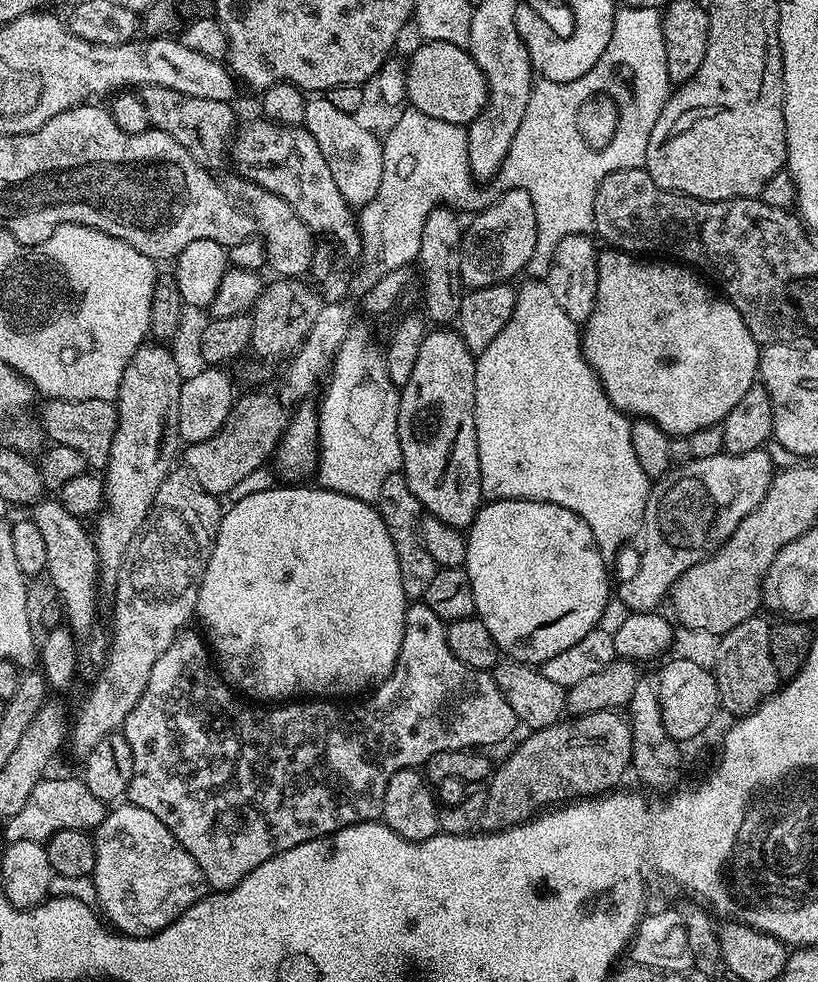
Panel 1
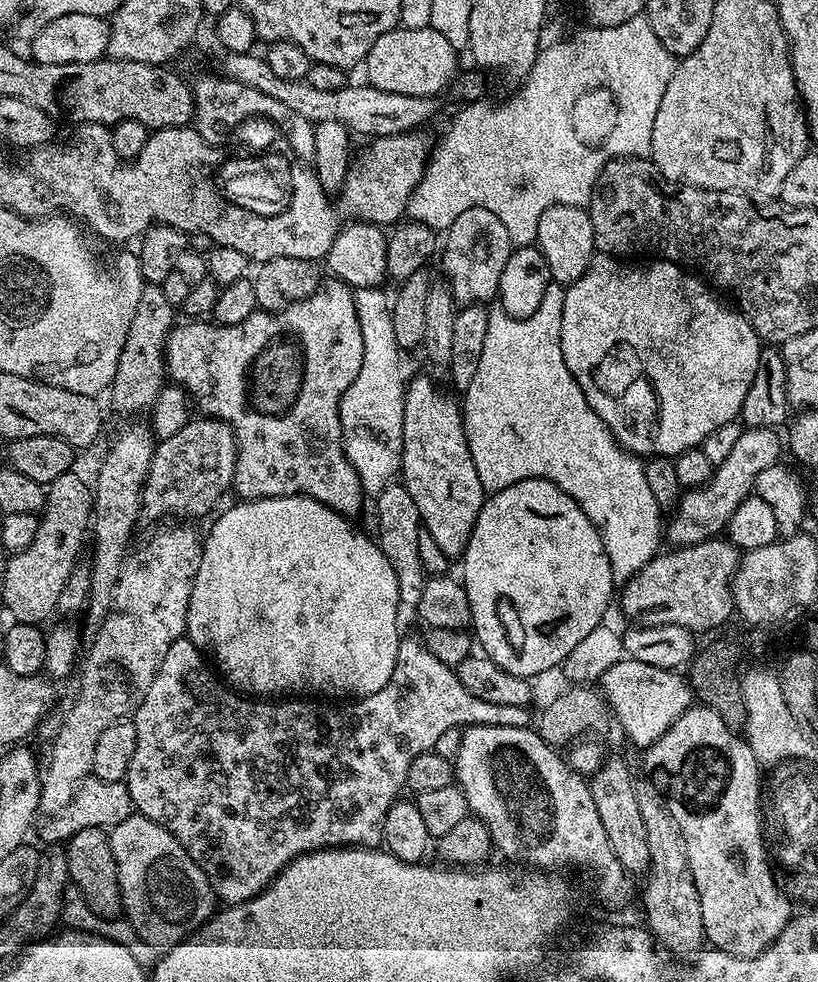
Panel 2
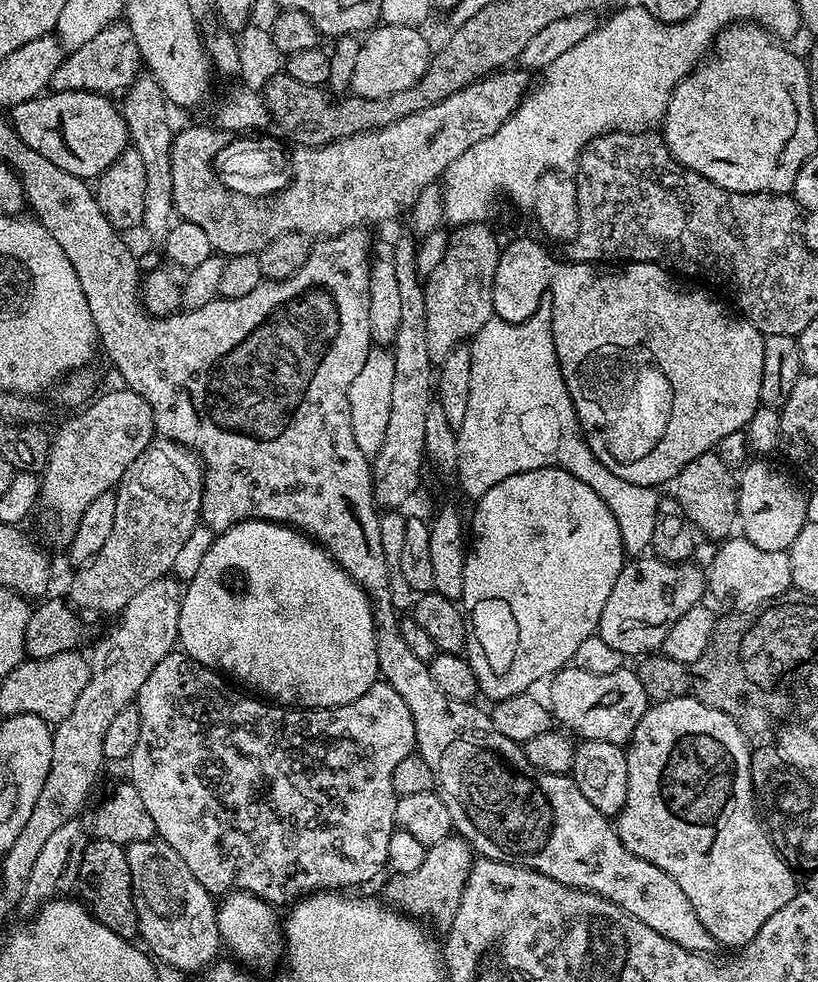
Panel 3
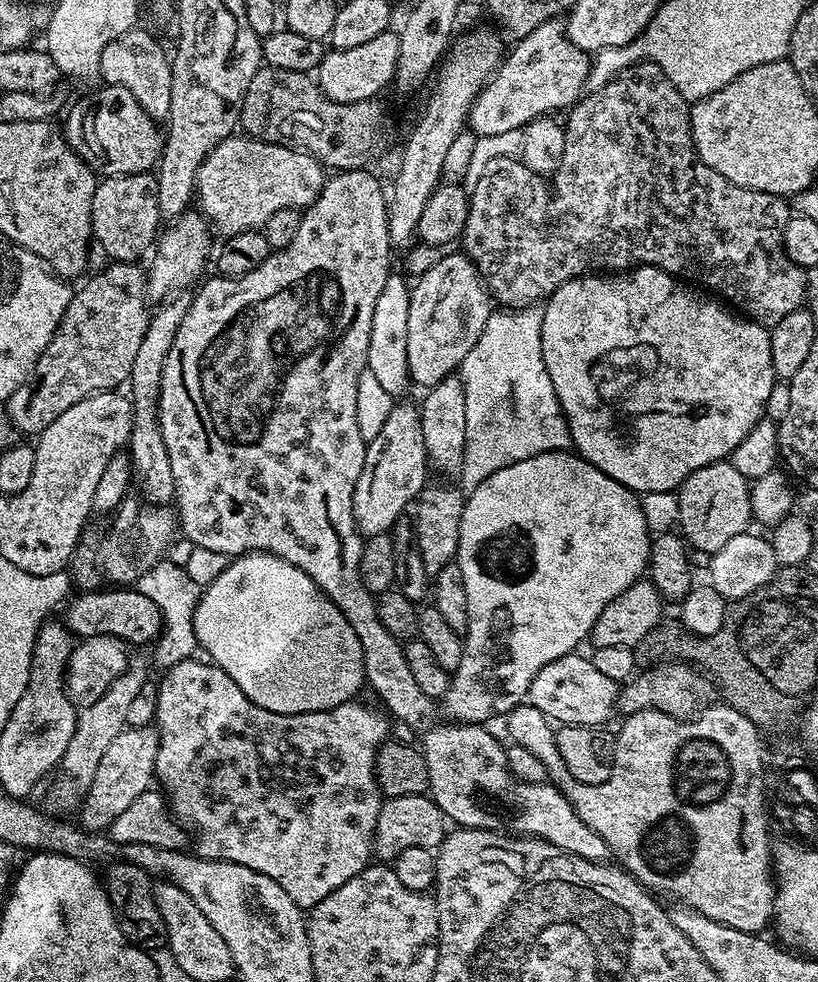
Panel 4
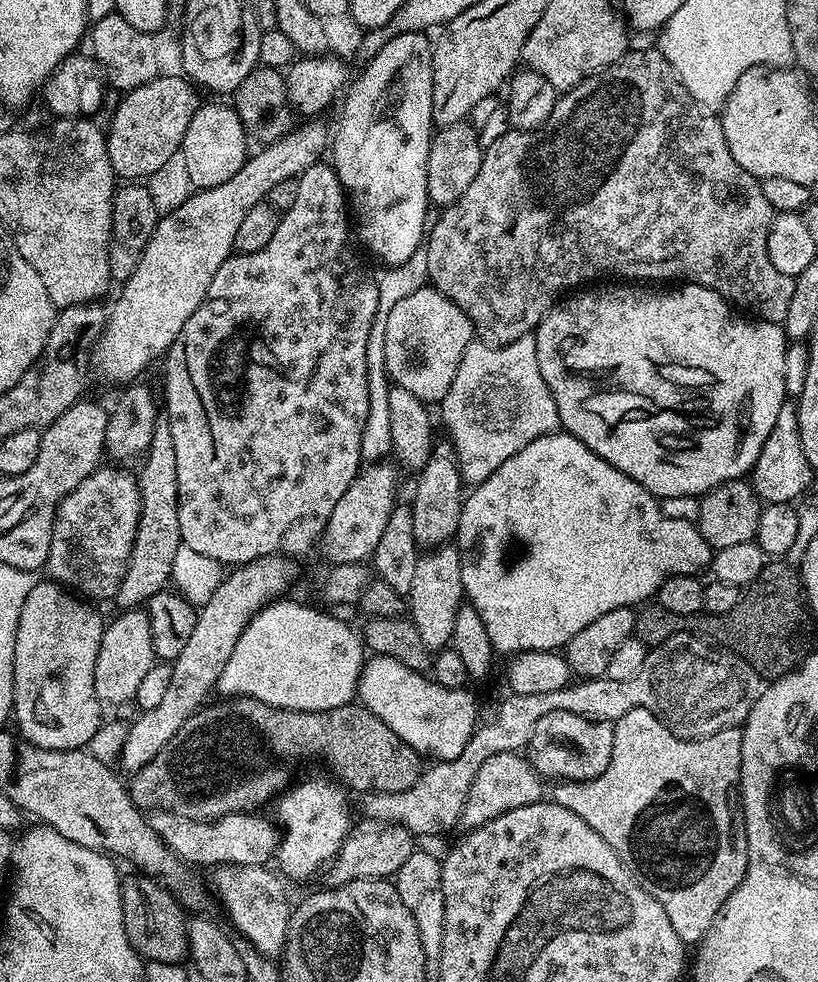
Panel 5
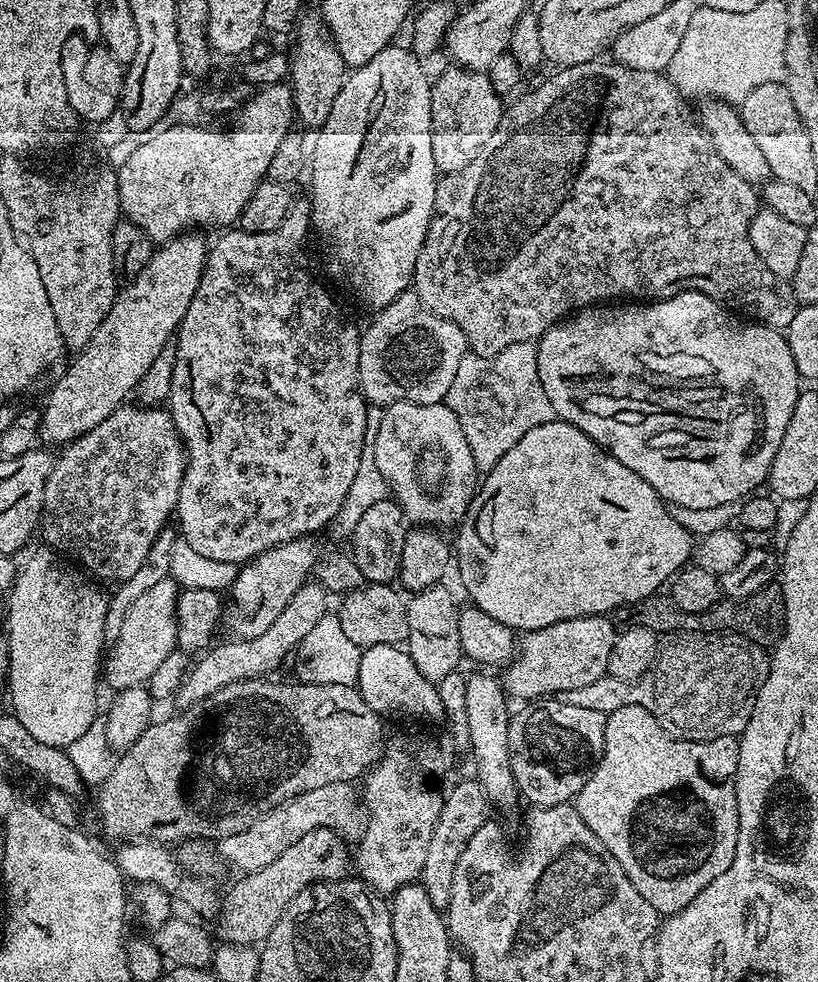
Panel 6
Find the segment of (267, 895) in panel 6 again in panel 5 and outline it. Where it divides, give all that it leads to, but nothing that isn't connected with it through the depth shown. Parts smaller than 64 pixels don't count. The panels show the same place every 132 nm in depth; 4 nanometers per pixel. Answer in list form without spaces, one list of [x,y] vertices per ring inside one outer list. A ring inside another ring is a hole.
[[[357,819],[348,829],[348,837],[336,853],[334,863],[323,873],[323,883],[329,888],[336,888],[351,880],[382,880],[395,877],[398,866],[402,866],[402,862],[410,858],[414,850],[412,843],[412,833],[400,824],[388,824],[385,820]]]

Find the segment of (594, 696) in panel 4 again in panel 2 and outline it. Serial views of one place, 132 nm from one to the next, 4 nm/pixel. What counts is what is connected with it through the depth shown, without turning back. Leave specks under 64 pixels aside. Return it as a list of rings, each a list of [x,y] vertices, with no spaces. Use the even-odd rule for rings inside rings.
[[[631,658],[618,662],[618,666],[610,666],[610,670],[602,674],[598,688],[608,701],[615,723],[617,720],[624,727],[625,734],[638,750],[658,742],[658,738],[662,738],[662,734],[666,734],[666,730],[670,730],[680,715],[694,704],[692,685],[679,671],[659,669]]]

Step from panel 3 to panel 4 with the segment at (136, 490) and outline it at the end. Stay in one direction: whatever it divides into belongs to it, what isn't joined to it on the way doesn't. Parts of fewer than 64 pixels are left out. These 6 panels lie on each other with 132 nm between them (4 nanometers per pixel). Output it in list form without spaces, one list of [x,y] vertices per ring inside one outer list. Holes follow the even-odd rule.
[[[129,494],[115,508],[114,515],[111,517],[112,529],[108,532],[108,537],[104,540],[104,545],[98,548],[98,563],[102,569],[103,575],[112,579],[111,583],[116,586],[132,586],[137,582],[143,581],[148,575],[151,567],[165,557],[165,552],[176,535],[178,530],[178,518],[175,511],[165,505],[149,506],[143,499]]]

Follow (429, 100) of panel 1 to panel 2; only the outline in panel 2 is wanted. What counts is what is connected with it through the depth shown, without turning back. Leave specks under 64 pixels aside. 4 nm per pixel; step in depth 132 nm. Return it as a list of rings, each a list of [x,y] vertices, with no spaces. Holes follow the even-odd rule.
[[[391,28],[374,46],[364,61],[363,71],[368,71],[367,83],[390,94],[414,94],[415,96],[440,96],[458,75],[456,68],[458,49],[446,42],[438,30],[427,28]]]

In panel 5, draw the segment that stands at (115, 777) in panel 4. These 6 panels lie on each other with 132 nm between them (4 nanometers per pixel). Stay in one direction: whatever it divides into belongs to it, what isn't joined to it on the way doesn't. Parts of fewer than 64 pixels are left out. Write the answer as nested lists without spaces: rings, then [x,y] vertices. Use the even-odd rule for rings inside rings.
[[[278,555],[260,556],[249,564],[233,567],[223,577],[210,600],[199,605],[190,639],[186,641],[182,654],[171,661],[170,687],[166,689],[161,704],[154,706],[154,710],[149,712],[140,712],[124,736],[124,745],[120,748],[120,764],[125,768],[125,773],[142,770],[146,762],[165,751],[172,744],[174,734],[178,734],[181,726],[200,711],[209,699],[208,691],[216,688],[226,662],[230,662],[230,654],[234,654],[234,646],[238,646],[242,630],[246,630],[246,626],[261,608],[287,593],[284,591],[295,582],[296,575],[300,572],[296,564],[299,563],[293,557]]]

